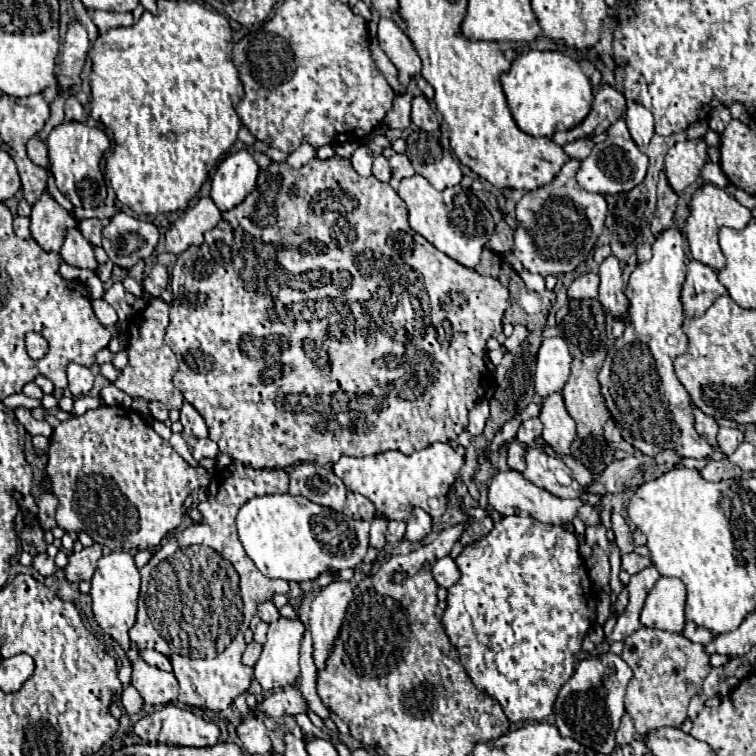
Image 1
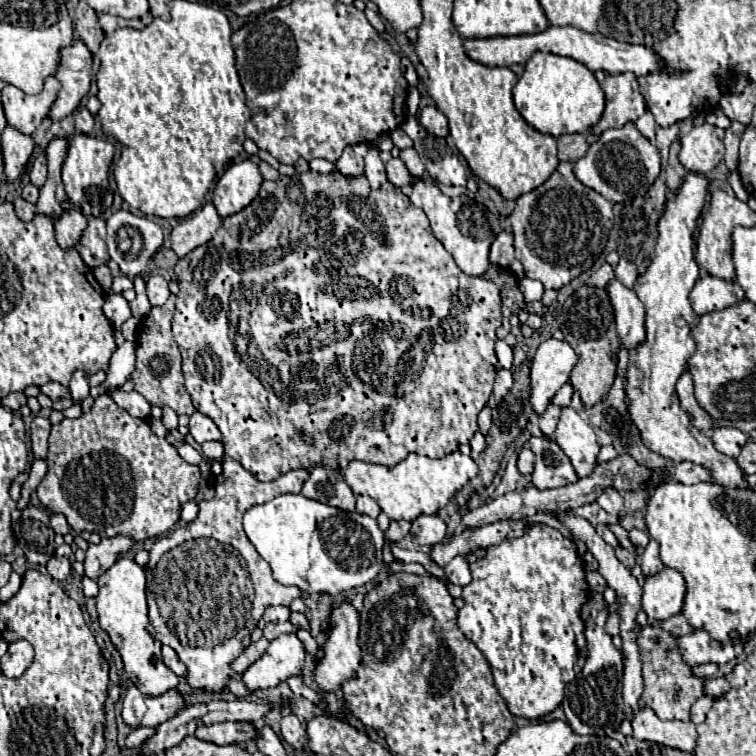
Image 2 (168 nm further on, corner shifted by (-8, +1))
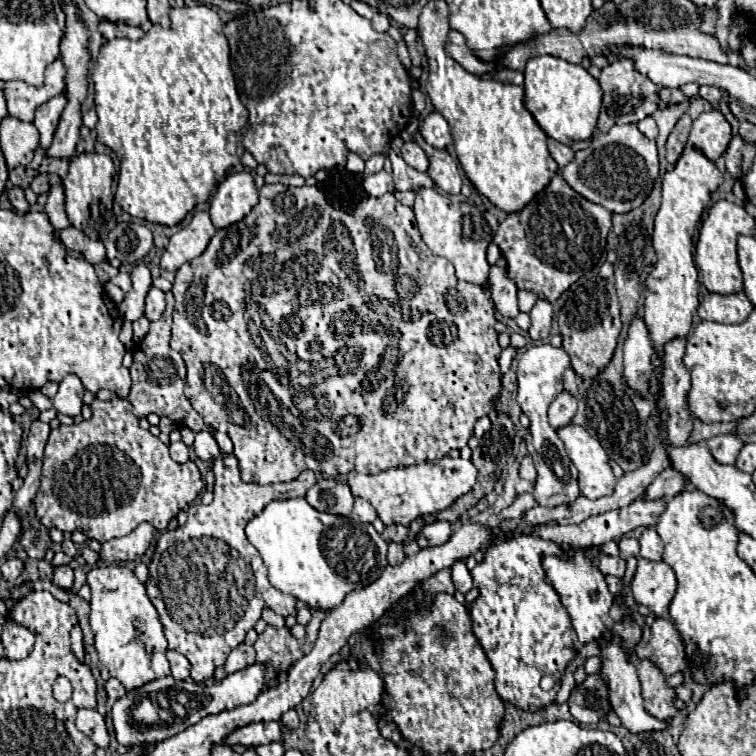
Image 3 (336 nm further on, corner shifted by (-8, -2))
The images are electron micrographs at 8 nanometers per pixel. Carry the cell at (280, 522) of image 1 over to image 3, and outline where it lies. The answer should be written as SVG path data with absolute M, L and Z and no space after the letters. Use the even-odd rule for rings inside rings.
M304 498L270 502L246 524L246 536L262 556L270 584L296 596L310 608L336 608L348 592L372 584L382 574L382 568L388 566L388 544L372 524L318 512Z

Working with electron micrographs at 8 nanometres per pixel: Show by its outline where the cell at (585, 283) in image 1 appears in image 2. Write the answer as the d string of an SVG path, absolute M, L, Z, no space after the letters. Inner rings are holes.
M604 263L600 269L596 269L588 277L588 285L594 285L594 287L602 287L604 289L612 279L614 279L614 269L608 263Z

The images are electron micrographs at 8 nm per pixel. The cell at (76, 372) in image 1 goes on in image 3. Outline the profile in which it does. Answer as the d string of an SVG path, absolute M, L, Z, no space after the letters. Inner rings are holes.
M70 374L60 382L58 394L54 396L54 408L60 414L66 416L78 416L82 410L82 396L84 396L84 386L78 376Z

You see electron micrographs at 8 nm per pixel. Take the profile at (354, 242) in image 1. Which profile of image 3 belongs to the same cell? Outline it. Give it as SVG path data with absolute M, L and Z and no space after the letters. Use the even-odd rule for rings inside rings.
M264 184L260 188L260 202L244 220L228 228L220 228L212 236L204 254L178 269L172 293L175 306L170 346L182 354L188 368L184 390L186 398L208 426L230 436L244 482L290 482L304 470L344 480L350 470L378 474L388 468L444 458L450 450L464 448L468 444L474 434L472 428L476 420L490 412L490 400L498 396L502 388L498 366L502 350L494 330L496 316L490 294L482 286L470 282L462 282L460 288L460 280L454 276L454 266L426 248L412 208L400 204L390 192L382 198L364 198L354 212L338 212L326 202L318 186L294 188L284 184ZM446 292L450 292L450 310L444 300Z

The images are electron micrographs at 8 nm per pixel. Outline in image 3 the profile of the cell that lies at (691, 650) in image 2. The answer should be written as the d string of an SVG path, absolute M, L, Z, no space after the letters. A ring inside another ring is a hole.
M656 618L656 622L644 630L642 640L636 646L636 656L640 660L654 660L654 664L658 664L658 668L662 668L666 676L688 668L682 636L666 618Z

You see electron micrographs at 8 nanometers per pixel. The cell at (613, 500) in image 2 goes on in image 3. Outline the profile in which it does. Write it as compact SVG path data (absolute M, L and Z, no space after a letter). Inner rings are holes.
M568 424L558 430L566 454L578 468L580 494L586 498L602 498L614 492L616 476L608 464L608 454L602 444L582 426Z

